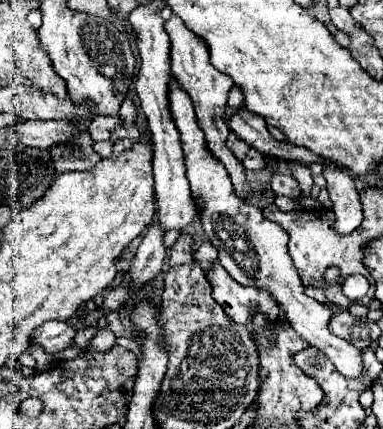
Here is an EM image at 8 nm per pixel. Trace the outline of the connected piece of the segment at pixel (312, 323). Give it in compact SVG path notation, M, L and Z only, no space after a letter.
M172 76L168 84L170 94L170 114L174 118L174 124L182 138L182 150L184 150L184 164L186 164L186 178L190 182L194 202L200 208L200 218L206 236L218 250L220 264L228 270L228 274L242 282L244 286L258 286L262 290L268 290L278 304L282 304L282 310L286 312L290 326L312 346L316 346L324 356L336 366L340 374L346 378L362 380L362 350L352 346L348 340L338 338L330 332L328 322L332 318L332 308L328 304L320 304L314 298L304 294L304 286L298 278L298 272L294 270L292 258L286 250L288 234L268 218L264 218L262 210L254 206L250 200L240 198L234 192L232 180L228 170L222 166L218 158L208 150L206 138L202 128L198 126L198 118L194 114L194 104L190 102L190 96L186 90L182 90L180 82Z

